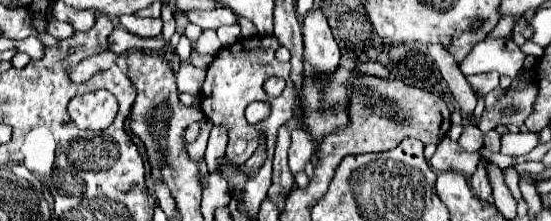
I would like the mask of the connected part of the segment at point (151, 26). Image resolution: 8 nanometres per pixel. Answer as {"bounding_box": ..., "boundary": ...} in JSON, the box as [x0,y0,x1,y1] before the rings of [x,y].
{"bounding_box":[119,16,163,38],"boundary":[[[119,16],[119,22],[125,30],[141,38],[157,37],[163,32],[163,20],[158,18],[140,18],[136,16]]]}

